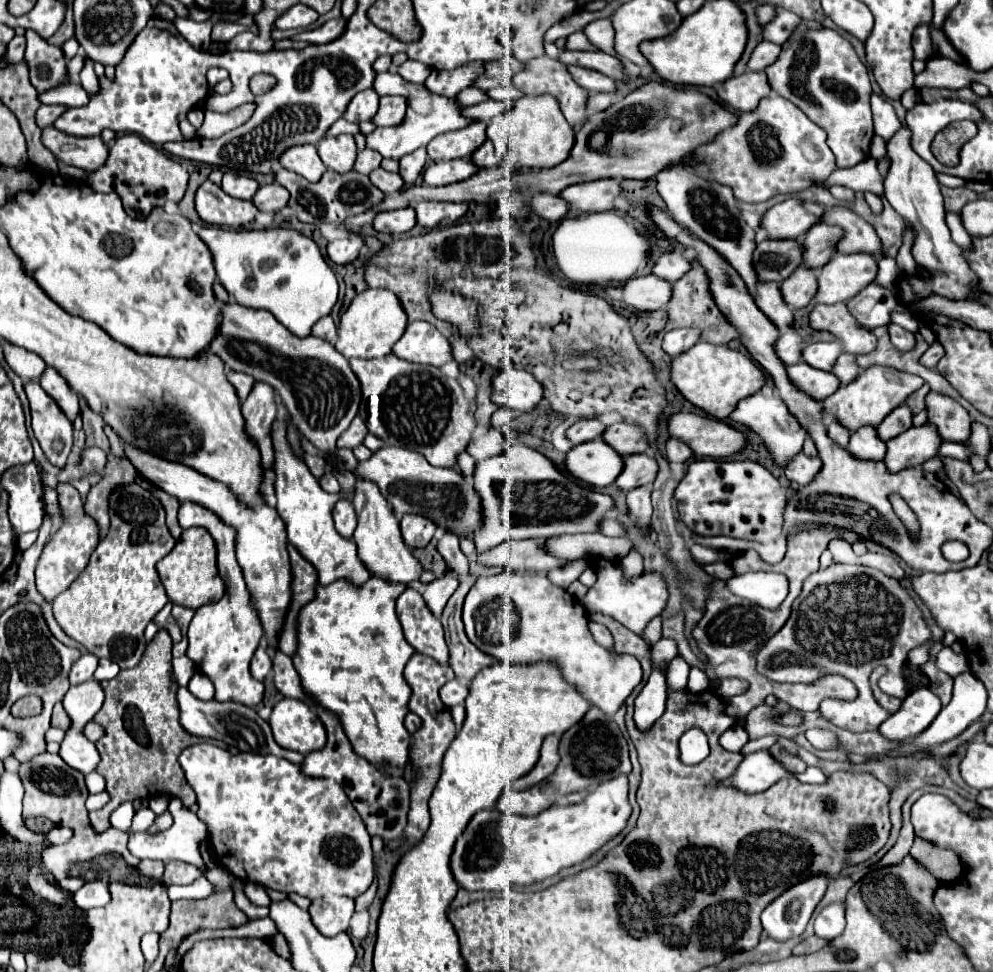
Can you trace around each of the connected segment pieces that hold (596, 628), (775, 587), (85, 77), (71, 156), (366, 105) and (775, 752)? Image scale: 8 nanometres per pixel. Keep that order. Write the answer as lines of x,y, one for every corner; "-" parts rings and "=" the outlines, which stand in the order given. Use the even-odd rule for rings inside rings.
589,621
589,631
591,631
593,639
595,639
601,647
605,647
605,649
611,649
611,647
613,647
613,637
611,637
611,633
609,633
609,629
607,629
605,625
595,623
595,621
=
743,573
733,577
729,585
735,595
767,611
777,611
789,591
789,581
781,573
=
85,57
83,69
81,69
81,85
85,87
85,91
97,91
97,75
93,71
93,61
89,61
89,57
=
51,125
43,129
41,143
53,153
57,161
83,171
95,171
101,167
101,163
105,163
105,155
109,155
109,149
101,137
75,137
=
367,89
367,91
361,91
357,93
347,111
345,111
345,119
351,121
351,123
361,123
361,121
369,121
373,119
373,115
377,113
377,105
379,105
379,95
373,91
373,89
=
777,743
769,749
769,753
773,755
773,759
777,759
789,773
793,773
793,775
797,775
797,773
803,773
805,771
805,763
799,759
799,757
795,757
795,755
791,755
791,753
787,753
787,751
783,751

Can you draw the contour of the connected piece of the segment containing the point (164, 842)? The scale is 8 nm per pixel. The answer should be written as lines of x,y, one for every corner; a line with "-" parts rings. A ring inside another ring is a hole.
173,799
169,803
169,811
171,811
171,815
173,815
175,821
173,821
173,825
167,831
161,831
161,833
155,833
155,835
151,835
147,831
131,833
127,849
137,859
155,859
155,861
173,861
173,859
179,859
179,861
185,861
185,863
195,863
195,866
199,867
203,871
203,874
205,874
208,869
201,857
199,843
208,837
207,825
195,813
191,813
187,807
183,807
183,803
179,799

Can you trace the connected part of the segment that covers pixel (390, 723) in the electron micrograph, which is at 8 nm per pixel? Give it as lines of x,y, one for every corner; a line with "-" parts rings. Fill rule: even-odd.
373,577
361,587
353,587
347,581
335,581
327,587
317,585
315,599
297,615
297,651
293,655
293,665
305,695
319,707
335,713
353,751
389,777
405,775
411,739
403,725
409,711
407,701
411,697
411,687
403,679
403,669
413,655
413,647
405,641
395,615
395,601
403,591
405,587
389,587
389,583
381,583
381,579

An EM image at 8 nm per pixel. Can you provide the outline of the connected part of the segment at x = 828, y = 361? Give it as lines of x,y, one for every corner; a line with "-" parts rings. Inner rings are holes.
831,341
831,343
811,343
803,349
803,361
815,369
821,371
831,371
837,355
841,353
841,343

